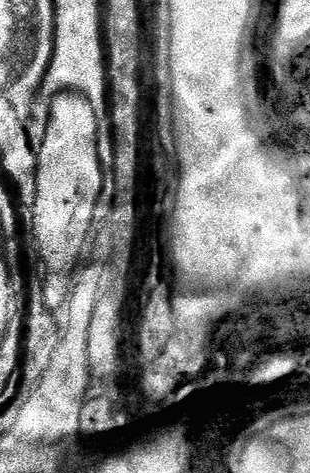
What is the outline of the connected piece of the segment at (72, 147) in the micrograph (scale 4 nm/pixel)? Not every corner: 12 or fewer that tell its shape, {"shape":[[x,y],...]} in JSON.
{"shape":[[86,94],[51,99],[31,223],[41,298],[67,306],[102,196]]}

